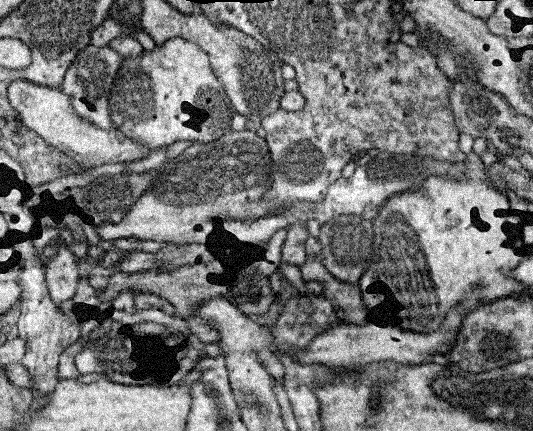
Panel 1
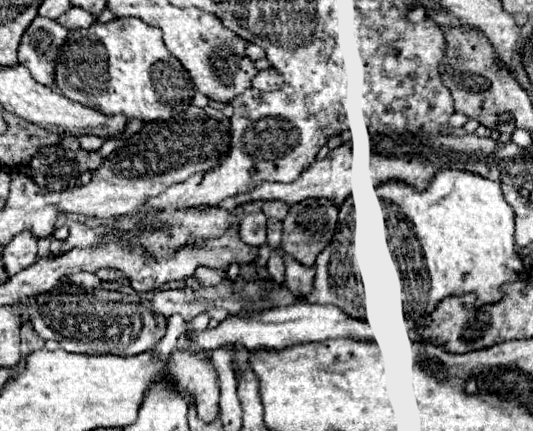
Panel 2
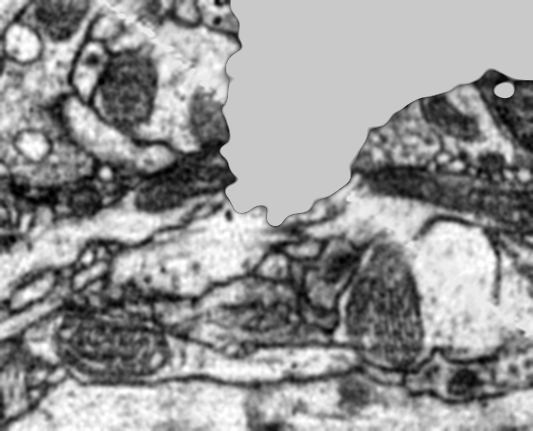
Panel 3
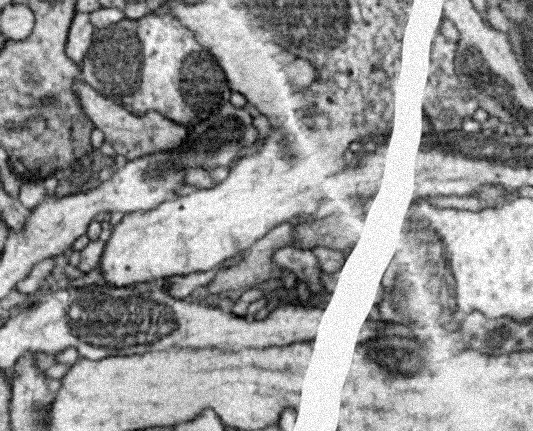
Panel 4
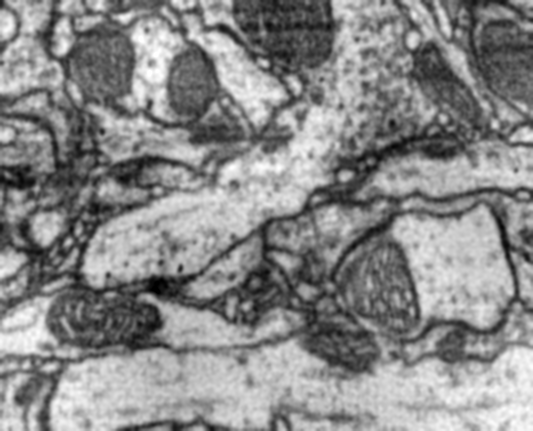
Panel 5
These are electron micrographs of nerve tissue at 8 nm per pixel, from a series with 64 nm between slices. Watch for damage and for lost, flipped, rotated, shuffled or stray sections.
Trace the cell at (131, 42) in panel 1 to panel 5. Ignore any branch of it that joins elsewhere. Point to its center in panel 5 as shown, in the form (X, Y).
(86, 23)

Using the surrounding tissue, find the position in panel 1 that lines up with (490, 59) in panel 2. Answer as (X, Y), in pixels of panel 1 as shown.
(484, 80)

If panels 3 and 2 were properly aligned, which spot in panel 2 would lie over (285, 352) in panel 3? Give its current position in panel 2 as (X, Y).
(258, 318)

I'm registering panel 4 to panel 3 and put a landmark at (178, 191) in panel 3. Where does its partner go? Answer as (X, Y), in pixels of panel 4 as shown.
(179, 160)

